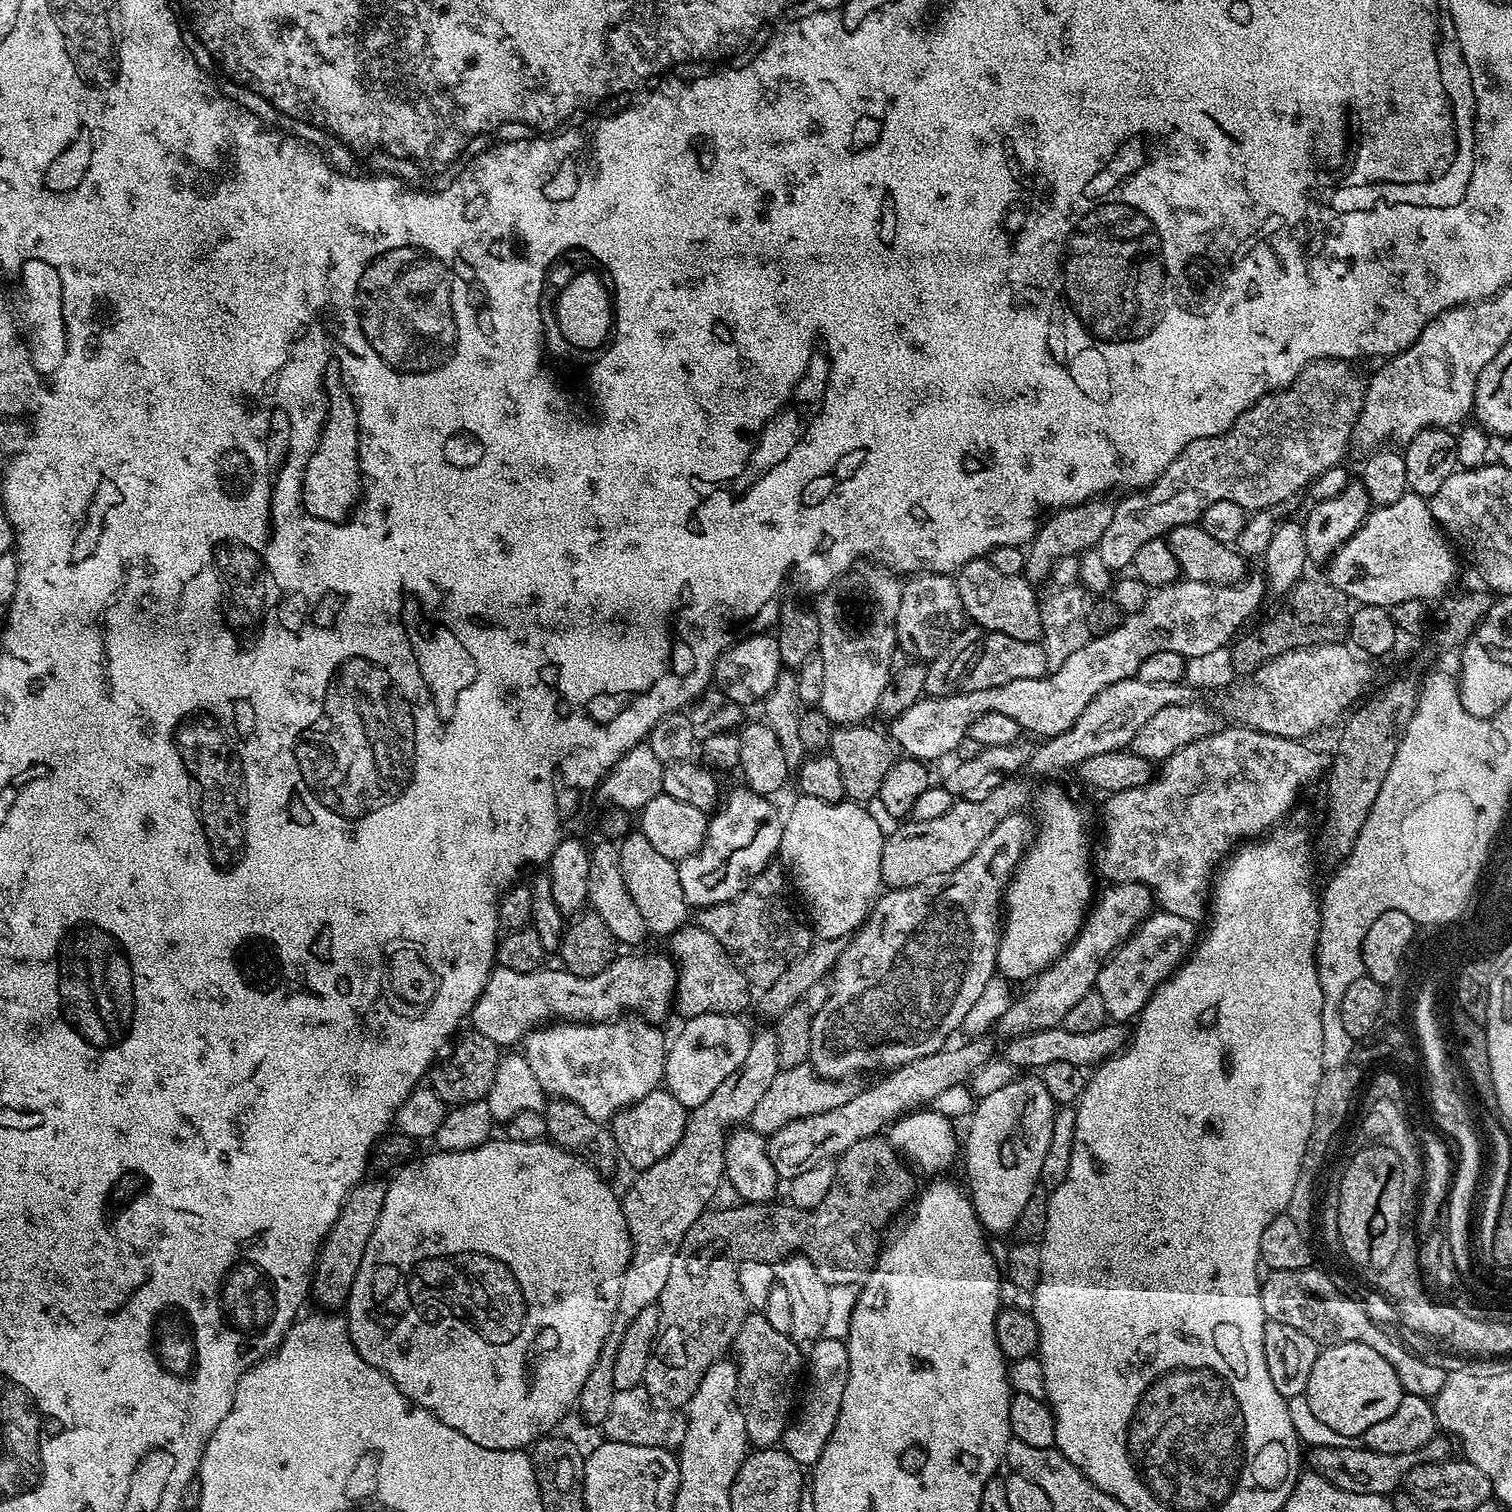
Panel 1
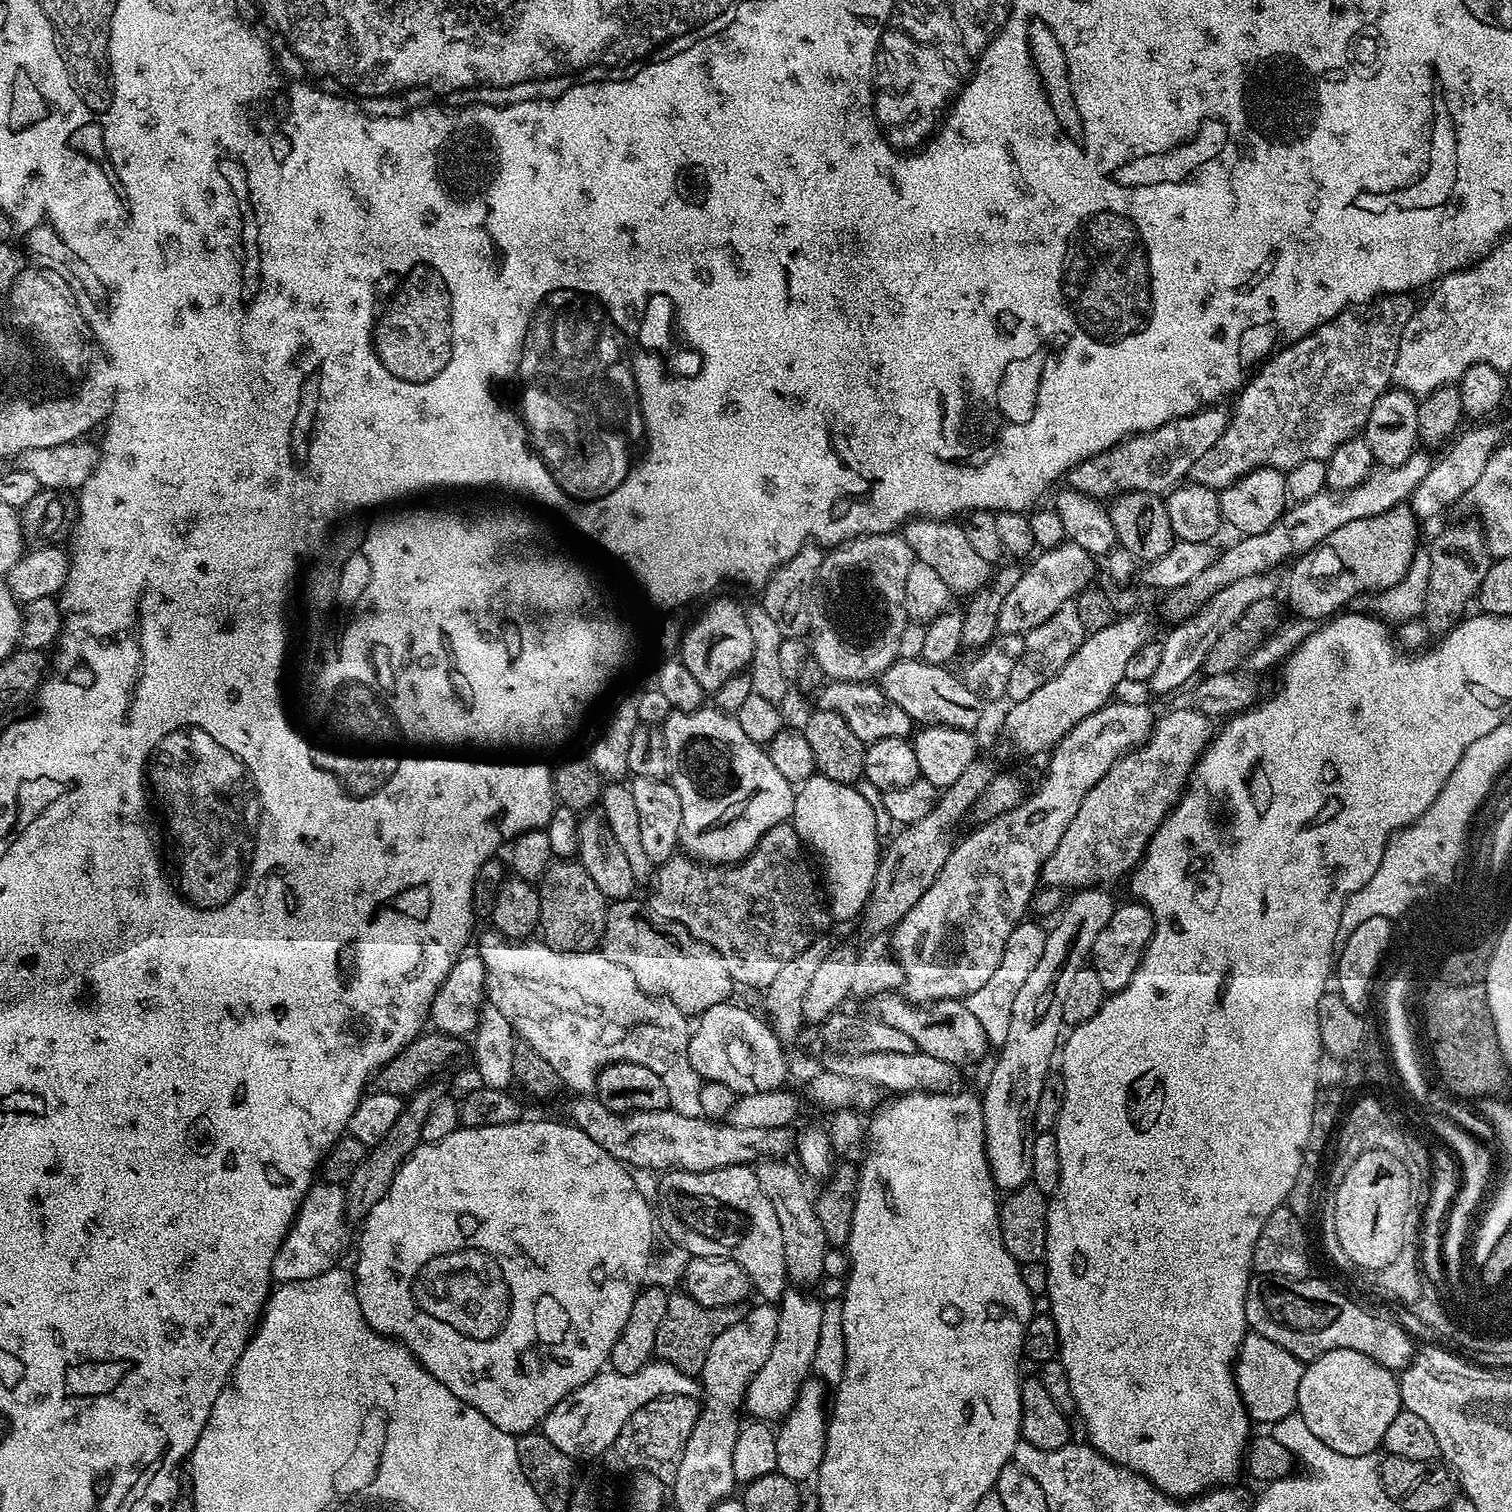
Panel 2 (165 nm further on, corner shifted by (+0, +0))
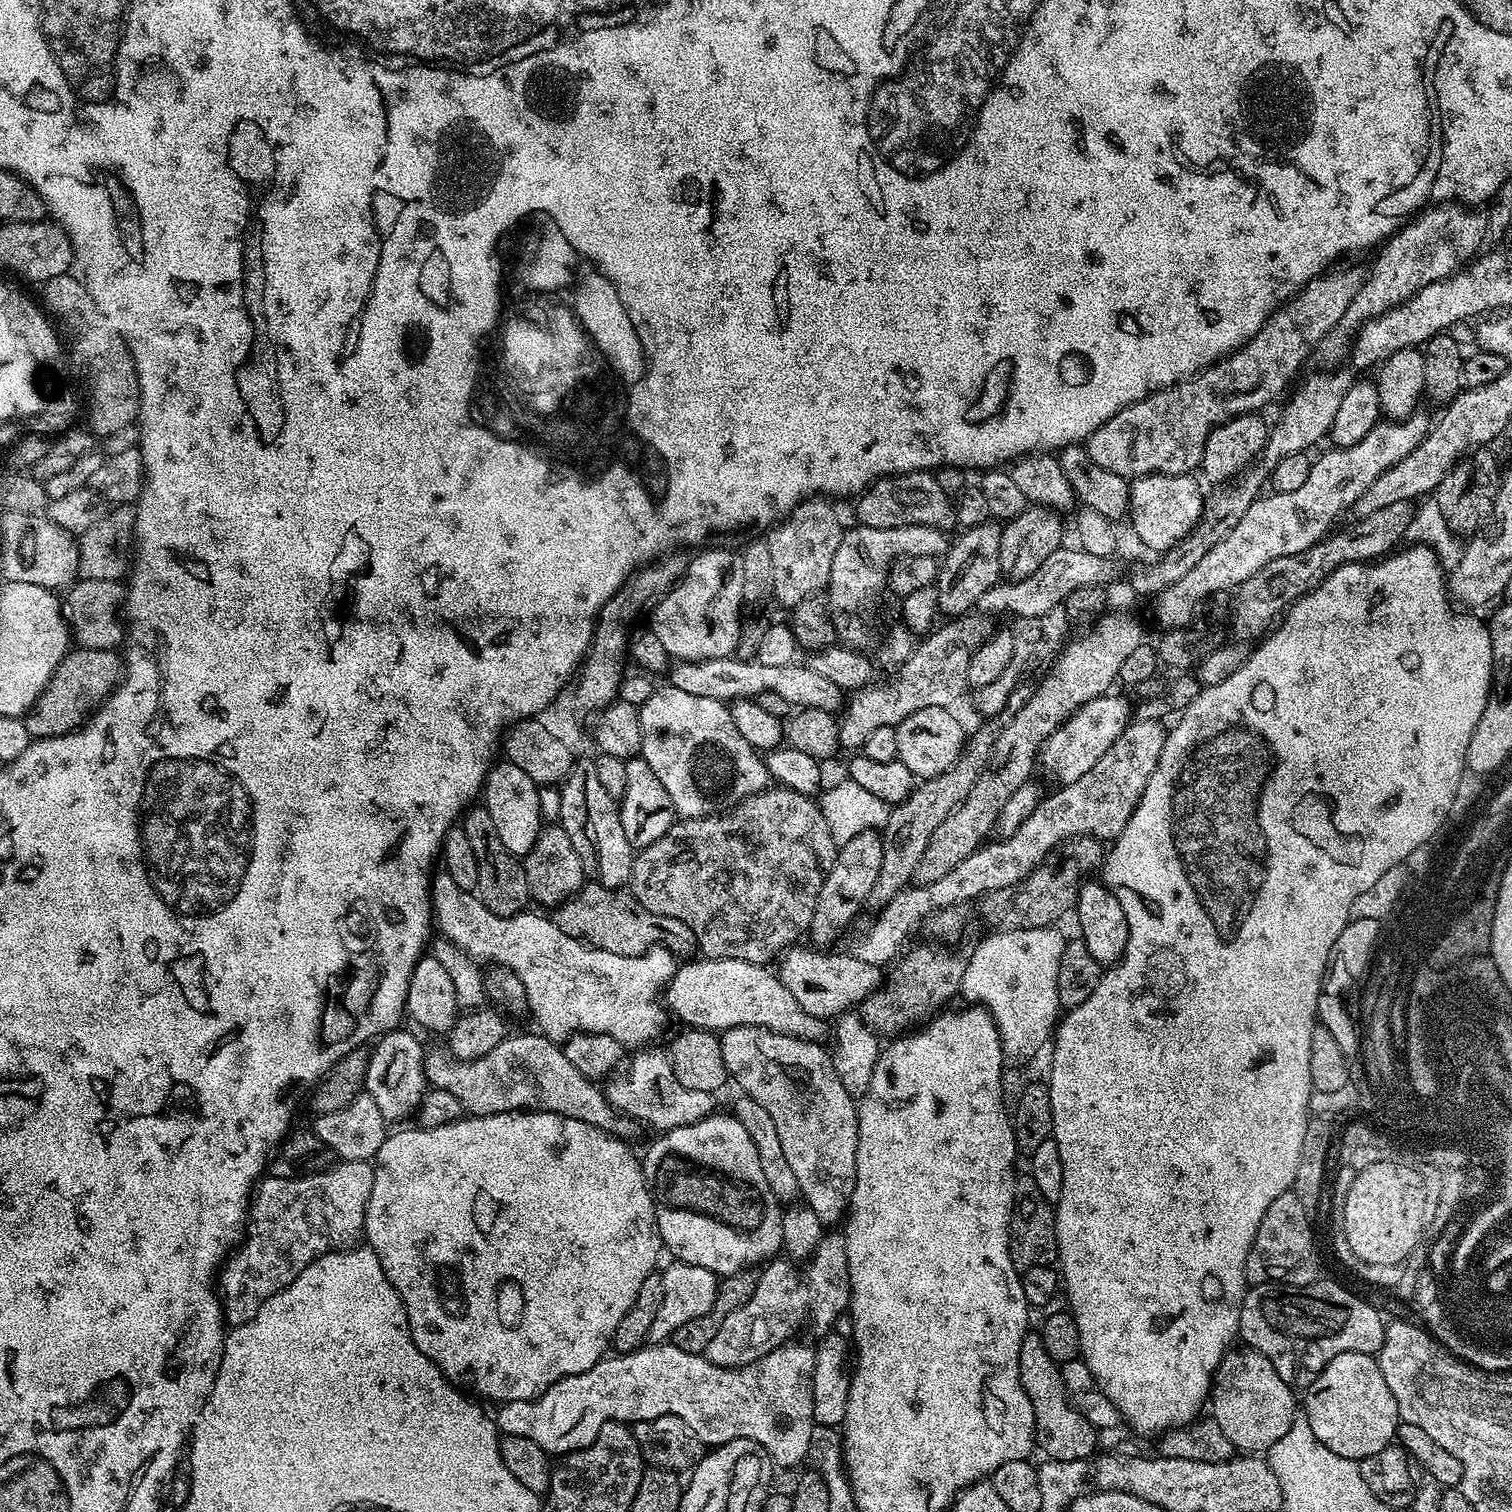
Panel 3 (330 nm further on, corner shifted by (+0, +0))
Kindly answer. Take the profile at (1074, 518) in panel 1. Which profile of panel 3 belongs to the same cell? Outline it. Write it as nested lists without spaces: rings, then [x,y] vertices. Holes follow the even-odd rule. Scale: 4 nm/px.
[[[1338,268],[1311,280],[1306,288],[1280,305],[1262,330],[1258,330],[1258,334],[1254,334],[1254,338],[1246,341],[1237,352],[1201,368],[1193,376],[1187,376],[1161,392],[1151,392],[1146,398],[1118,410],[1114,418],[1098,426],[1098,430],[1088,437],[1086,447],[1090,458],[1098,462],[1102,470],[1110,470],[1125,478],[1195,473],[1208,435],[1235,416],[1259,413],[1264,410],[1260,408],[1266,407],[1275,396],[1283,397],[1289,385],[1297,379],[1296,371],[1308,355],[1317,351],[1320,341],[1335,328],[1342,314],[1346,314],[1354,294],[1358,294],[1366,279],[1366,272],[1360,268]]]

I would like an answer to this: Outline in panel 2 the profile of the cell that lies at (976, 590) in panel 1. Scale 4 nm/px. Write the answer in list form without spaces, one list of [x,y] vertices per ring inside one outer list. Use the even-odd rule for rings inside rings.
[[[913,518],[903,525],[902,535],[905,542],[909,544],[910,550],[913,551],[915,559],[926,562],[926,566],[938,570],[942,582],[946,582],[946,586],[952,593],[965,592],[965,594],[971,594],[987,585],[994,575],[994,568],[993,565],[988,565],[987,558],[972,545],[971,538],[967,536],[969,533],[960,524],[958,526],[956,523],[955,519],[929,520],[927,518]]]

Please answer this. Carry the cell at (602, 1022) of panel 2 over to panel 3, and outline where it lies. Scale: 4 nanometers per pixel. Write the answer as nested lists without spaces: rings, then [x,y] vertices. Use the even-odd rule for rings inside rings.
[[[443,870],[431,877],[430,891],[434,924],[438,930],[440,928],[439,933],[477,962],[510,966],[510,970],[514,970],[514,974],[518,974],[526,986],[531,1019],[536,1019],[540,1027],[537,1029],[548,1039],[564,1042],[573,1033],[593,1032],[616,1038],[625,1049],[640,1050],[663,1034],[666,1012],[658,999],[658,993],[671,980],[678,967],[677,957],[670,950],[657,946],[640,956],[610,954],[601,948],[593,948],[583,940],[574,939],[556,925],[555,919],[548,917],[547,920],[533,910],[525,910],[516,916],[499,917],[498,914],[492,914],[476,894],[461,890],[458,882],[454,882],[454,878],[450,878]]]

